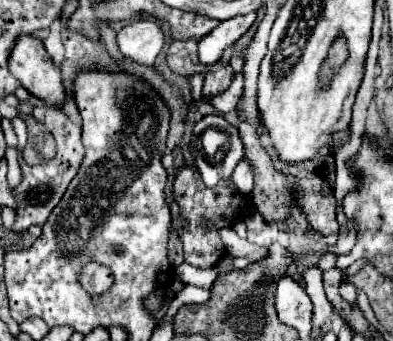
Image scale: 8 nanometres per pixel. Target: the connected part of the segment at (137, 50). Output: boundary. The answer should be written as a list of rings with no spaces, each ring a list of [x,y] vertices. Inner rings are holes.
[[[138,20],[118,32],[118,48],[140,64],[154,64],[164,46],[164,32],[156,20]]]

